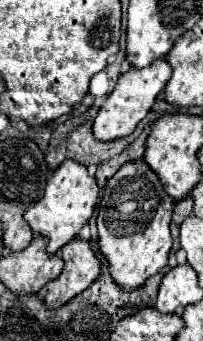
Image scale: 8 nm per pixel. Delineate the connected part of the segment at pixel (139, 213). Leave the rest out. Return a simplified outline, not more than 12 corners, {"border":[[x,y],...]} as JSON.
{"border":[[144,159],[108,179],[96,221],[122,289],[168,263],[174,199]]}

